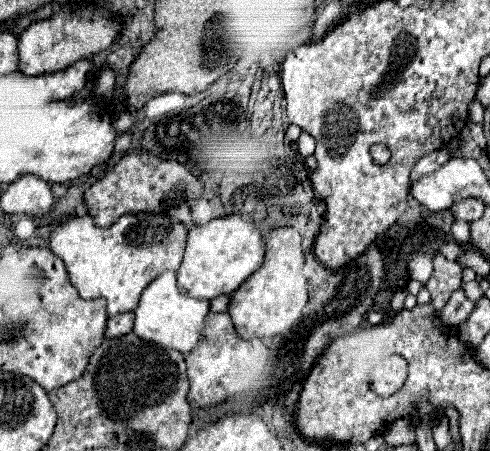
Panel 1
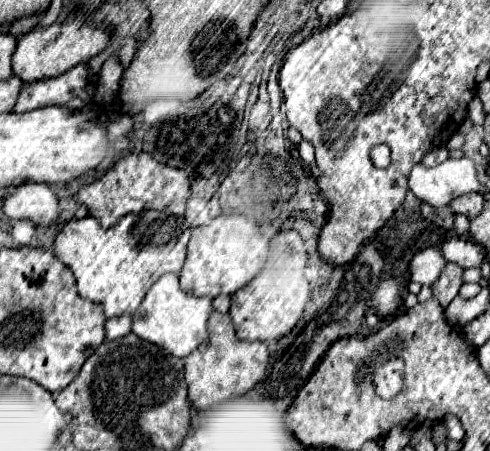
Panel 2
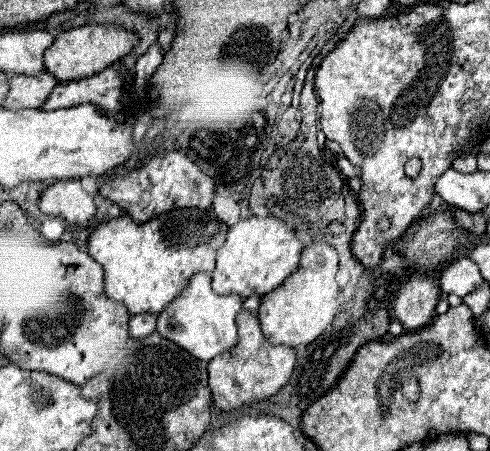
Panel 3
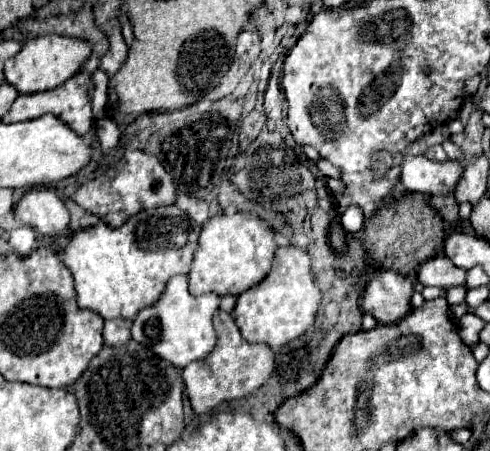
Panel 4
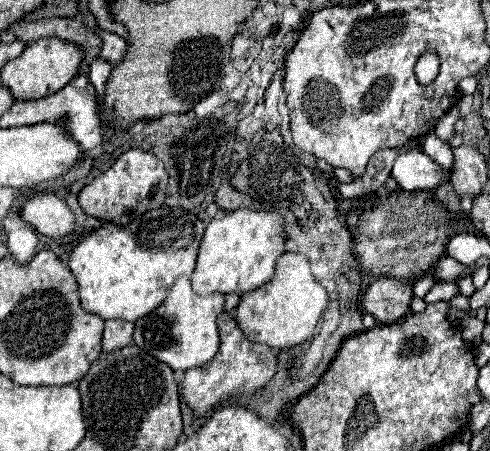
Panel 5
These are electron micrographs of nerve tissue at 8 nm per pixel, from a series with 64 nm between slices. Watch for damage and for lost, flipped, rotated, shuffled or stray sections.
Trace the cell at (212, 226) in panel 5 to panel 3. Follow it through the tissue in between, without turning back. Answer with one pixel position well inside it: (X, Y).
(260, 253)

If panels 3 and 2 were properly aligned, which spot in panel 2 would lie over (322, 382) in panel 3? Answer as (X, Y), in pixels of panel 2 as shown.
(298, 378)

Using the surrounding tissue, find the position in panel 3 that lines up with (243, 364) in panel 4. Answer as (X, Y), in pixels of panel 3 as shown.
(267, 366)

